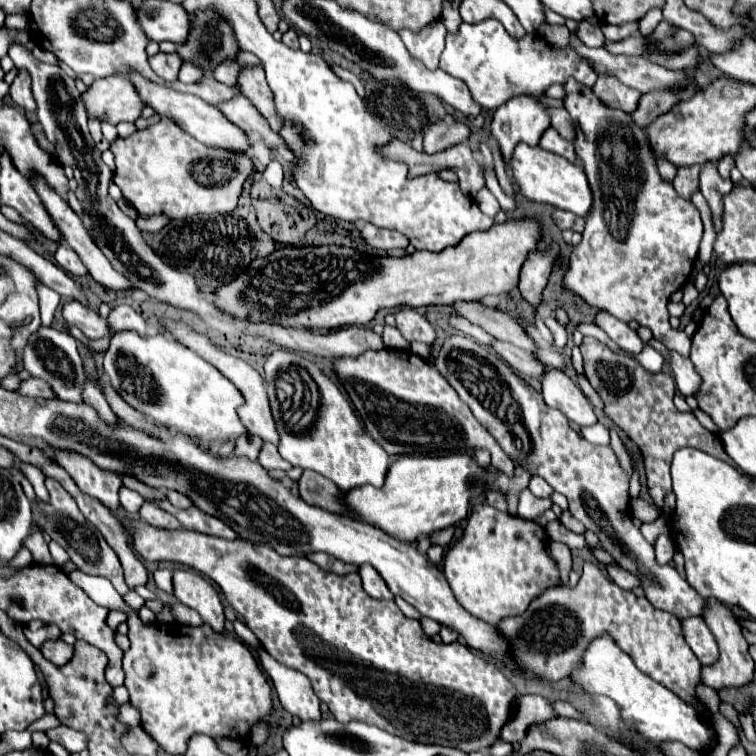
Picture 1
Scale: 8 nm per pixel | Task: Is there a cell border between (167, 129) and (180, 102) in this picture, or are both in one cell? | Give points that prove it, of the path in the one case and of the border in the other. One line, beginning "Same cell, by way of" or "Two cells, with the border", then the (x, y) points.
Two cells, with the border (162, 116), (172, 119), (178, 127), (181, 127), (192, 137), (195, 137), (200, 143), (219, 148)

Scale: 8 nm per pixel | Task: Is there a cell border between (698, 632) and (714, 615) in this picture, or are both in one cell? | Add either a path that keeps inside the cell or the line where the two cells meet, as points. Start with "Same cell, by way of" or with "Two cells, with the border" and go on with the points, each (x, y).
Two cells, with the border (702, 616), (706, 625), (709, 625), (710, 631), (716, 638), (720, 648), (720, 658), (718, 661), (713, 665), (703, 666)

